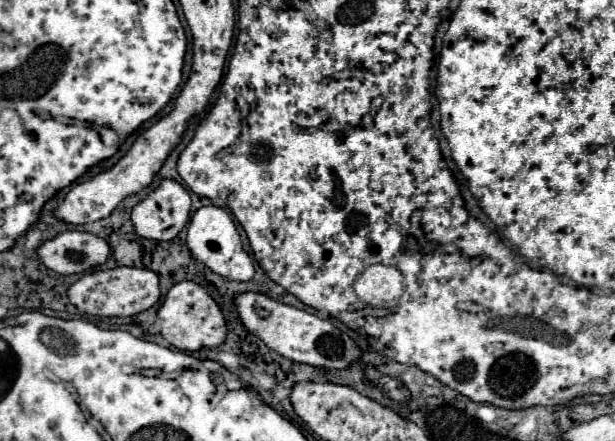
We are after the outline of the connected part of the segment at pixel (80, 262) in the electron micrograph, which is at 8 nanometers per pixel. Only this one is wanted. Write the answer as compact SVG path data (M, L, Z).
M77 230L63 232L39 248L41 262L63 276L87 274L91 268L105 264L109 256L111 248L103 238Z

